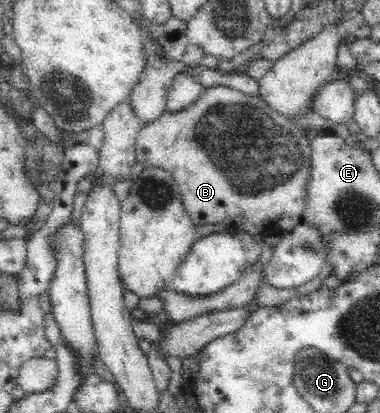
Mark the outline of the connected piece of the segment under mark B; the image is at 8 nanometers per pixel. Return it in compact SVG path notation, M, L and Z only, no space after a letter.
M223 85L204 88L203 93L199 95L197 101L191 106L179 112L167 111L156 120L142 125L136 137L135 153L138 168L158 167L171 174L171 177L179 184L180 200L182 201L183 209L197 226L223 223L223 225L228 226L233 231L243 229L243 231L247 231L251 235L261 234L266 240L269 240L274 239L279 234L288 232L295 225L299 225L302 222L302 211L305 207L304 199L306 198L307 184L310 180L310 140L301 126L291 122L289 118L272 109L259 96L249 96L243 94L242 91Z

